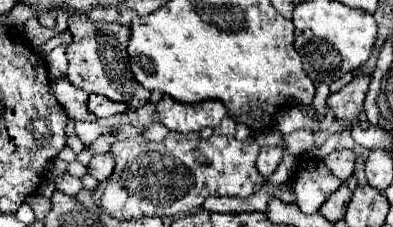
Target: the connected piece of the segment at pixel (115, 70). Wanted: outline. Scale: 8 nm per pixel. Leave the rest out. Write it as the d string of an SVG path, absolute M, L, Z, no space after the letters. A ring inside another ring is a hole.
M68 19L68 29L74 35L72 45L66 47L68 57L68 79L72 85L88 93L106 95L114 101L128 101L132 105L144 103L150 97L150 91L140 87L134 79L126 55L130 29L118 23L90 23L88 19Z

